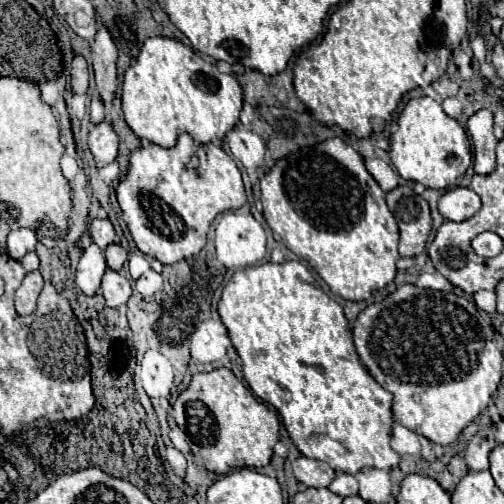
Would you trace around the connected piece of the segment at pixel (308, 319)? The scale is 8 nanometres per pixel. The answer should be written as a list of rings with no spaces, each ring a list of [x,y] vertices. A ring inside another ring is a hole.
[[[298,260],[282,264],[266,262],[236,270],[222,290],[218,312],[244,362],[242,372],[252,392],[280,412],[294,446],[306,458],[322,460],[338,474],[358,474],[364,468],[392,470],[400,464],[400,454],[390,446],[394,426],[392,394],[360,364],[342,306],[322,290],[304,264]]]

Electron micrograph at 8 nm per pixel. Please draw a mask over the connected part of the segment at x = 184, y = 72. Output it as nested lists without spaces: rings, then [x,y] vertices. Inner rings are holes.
[[[166,36],[148,38],[136,64],[124,74],[122,112],[126,124],[138,138],[162,148],[176,146],[178,134],[190,134],[198,146],[222,140],[236,126],[242,104],[242,88],[232,74],[218,72],[192,48]]]

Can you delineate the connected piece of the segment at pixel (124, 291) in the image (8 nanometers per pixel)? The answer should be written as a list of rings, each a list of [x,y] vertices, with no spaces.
[[[108,268],[102,278],[102,296],[106,298],[106,304],[112,308],[118,308],[128,302],[130,294],[132,294],[132,288],[128,278],[122,272]]]

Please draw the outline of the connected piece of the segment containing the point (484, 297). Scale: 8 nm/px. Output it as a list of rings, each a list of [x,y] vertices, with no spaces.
[[[478,292],[478,294],[474,296],[474,300],[476,300],[476,304],[478,304],[482,310],[486,310],[488,314],[496,310],[496,304],[494,304],[494,294],[492,294],[492,292]]]

